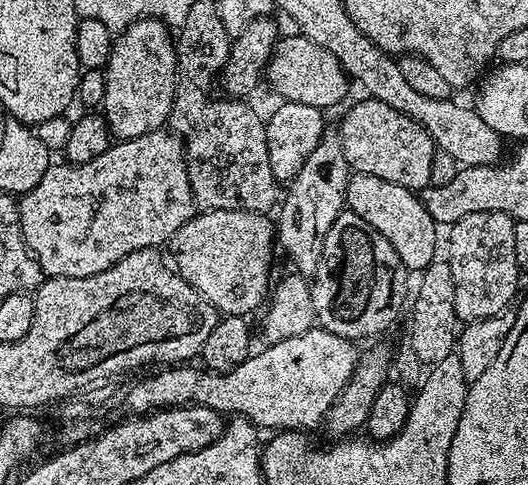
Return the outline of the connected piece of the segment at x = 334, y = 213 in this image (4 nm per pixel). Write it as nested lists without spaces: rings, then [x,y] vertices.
[[[324,130],[317,149],[309,153],[309,161],[305,161],[290,180],[288,187],[291,188],[288,191],[286,188],[278,208],[277,243],[280,248],[283,246],[298,274],[313,277],[317,273],[317,265],[321,265],[321,249],[325,249],[325,237],[329,237],[333,221],[337,221],[347,202],[347,183],[352,174],[338,130]]]

